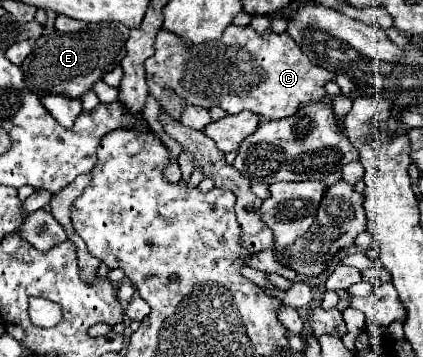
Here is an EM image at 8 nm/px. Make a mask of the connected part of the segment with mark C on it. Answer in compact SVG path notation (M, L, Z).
M229 25L221 39L207 41L205 45L185 45L185 41L177 41L177 37L161 29L155 37L155 53L145 61L145 71L159 77L191 105L209 109L215 103L231 115L247 109L265 119L289 117L301 105L323 99L323 85L333 81L327 69L305 57L289 33L261 37L251 27L237 25Z

